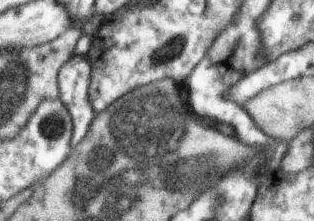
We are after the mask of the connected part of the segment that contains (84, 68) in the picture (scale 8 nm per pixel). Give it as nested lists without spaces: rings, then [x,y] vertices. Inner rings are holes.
[[[72,56],[59,69],[59,98],[72,116],[72,147],[87,138],[98,118],[89,98],[91,72],[88,56]]]

